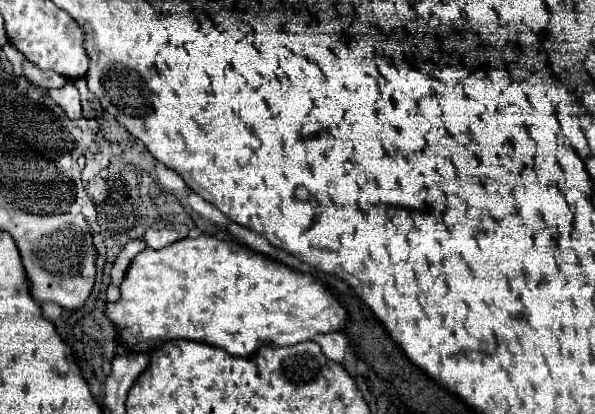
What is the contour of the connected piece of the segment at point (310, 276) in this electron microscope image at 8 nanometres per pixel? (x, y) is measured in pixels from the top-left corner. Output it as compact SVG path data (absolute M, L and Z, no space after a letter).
M201 235L175 241L175 245L161 251L141 251L125 275L121 301L107 303L107 317L115 323L121 343L131 351L153 351L171 339L193 339L221 347L235 357L249 357L263 345L287 347L313 339L319 333L341 331L349 315L315 273L291 271L289 267L255 253L245 245Z

